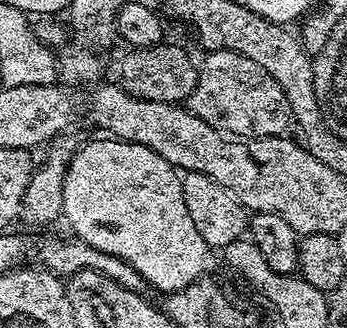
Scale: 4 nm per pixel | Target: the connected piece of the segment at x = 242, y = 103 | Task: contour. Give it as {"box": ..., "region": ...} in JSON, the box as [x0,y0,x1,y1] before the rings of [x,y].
{"box":[185,48,293,139],"region":[[[216,48],[199,65],[198,84],[185,101],[189,111],[211,128],[232,138],[262,139],[284,136],[293,116],[288,98],[276,79],[243,54]]]}

